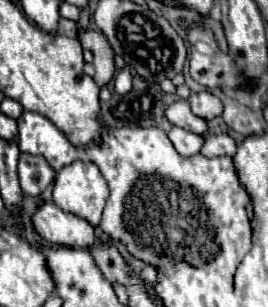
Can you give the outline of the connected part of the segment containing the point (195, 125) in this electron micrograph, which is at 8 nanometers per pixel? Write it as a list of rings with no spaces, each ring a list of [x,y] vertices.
[[[176,101],[170,107],[166,107],[166,117],[168,117],[168,121],[172,125],[182,127],[186,131],[192,131],[196,135],[206,135],[208,133],[208,121],[198,117],[198,115],[194,115],[190,111],[188,101]]]

